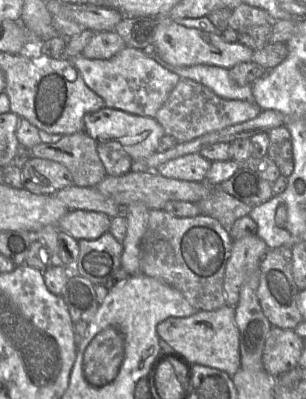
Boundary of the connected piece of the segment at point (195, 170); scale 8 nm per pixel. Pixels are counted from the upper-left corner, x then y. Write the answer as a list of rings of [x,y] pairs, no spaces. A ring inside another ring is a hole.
[[[192,153],[172,159],[154,171],[167,178],[202,182],[211,165],[212,162],[199,153]]]

